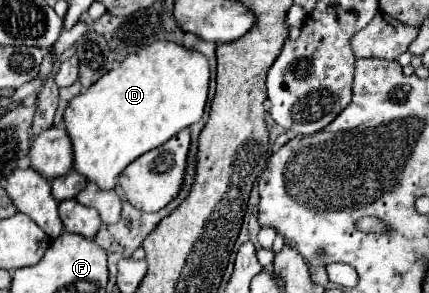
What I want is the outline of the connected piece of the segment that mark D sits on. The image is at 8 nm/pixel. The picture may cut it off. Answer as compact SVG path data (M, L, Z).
M156 41L128 55L86 93L76 95L64 113L74 145L74 169L100 189L114 189L116 177L126 165L200 121L208 97L208 77L206 57L178 43Z

